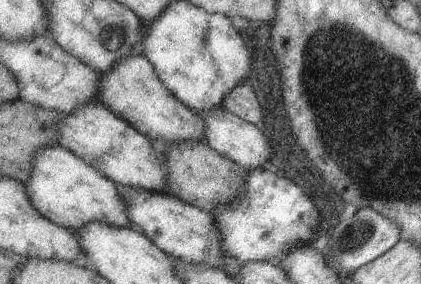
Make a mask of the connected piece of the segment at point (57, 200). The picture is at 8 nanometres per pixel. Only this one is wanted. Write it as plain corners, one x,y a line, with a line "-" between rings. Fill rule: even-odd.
41,145
31,151
27,179
21,181
31,207
47,221
67,231
85,221
101,221
115,227
131,227
125,215
125,203
117,193
117,185
87,167
81,159
57,145

